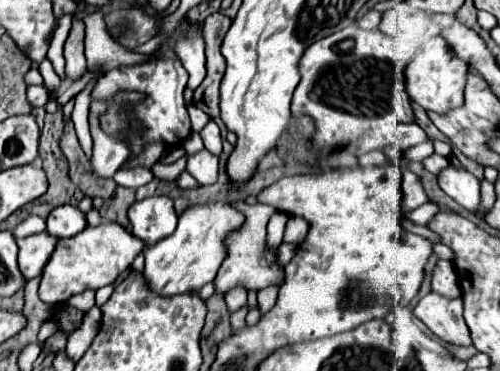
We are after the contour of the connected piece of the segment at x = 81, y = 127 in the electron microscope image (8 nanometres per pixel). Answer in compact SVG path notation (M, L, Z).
M95 80L91 84L87 84L85 90L81 90L75 96L75 108L71 114L75 132L77 132L77 140L79 140L79 144L83 144L83 152L87 152L89 156L93 154L93 138L91 138L91 130L89 130L89 94L91 94L93 84L95 84Z

